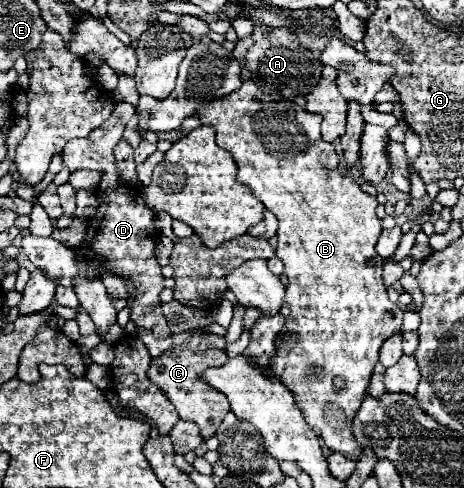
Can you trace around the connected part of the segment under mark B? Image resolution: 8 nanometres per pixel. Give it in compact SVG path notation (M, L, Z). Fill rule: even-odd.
M246 80L240 90L208 102L196 114L202 124L216 130L216 144L234 156L238 180L278 218L276 256L284 262L290 284L280 308L286 324L276 338L272 372L276 372L288 390L300 398L306 422L320 434L324 444L332 452L336 450L358 462L362 448L352 436L352 420L368 392L370 376L378 362L378 350L388 336L400 332L404 316L404 310L388 298L382 280L384 260L380 260L380 254L376 252L376 240L382 232L374 212L378 200L376 196L362 192L350 174L338 170L340 158L334 146L320 136L320 116L306 112L292 100L276 100L262 94L252 80ZM336 378L344 382L340 390L334 384Z

